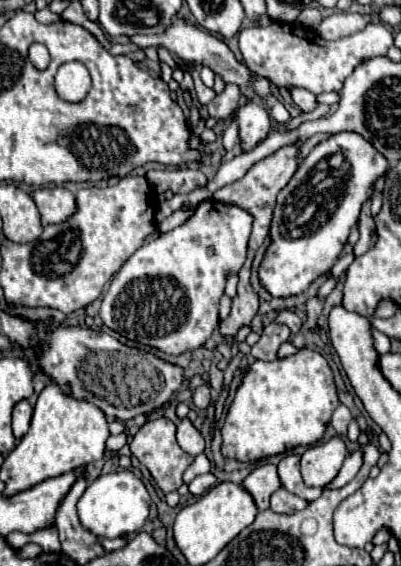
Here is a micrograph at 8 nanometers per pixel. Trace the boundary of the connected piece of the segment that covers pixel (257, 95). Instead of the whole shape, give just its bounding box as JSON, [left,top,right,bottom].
[129,17,289,123]

